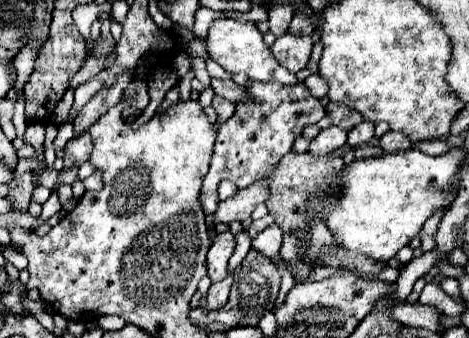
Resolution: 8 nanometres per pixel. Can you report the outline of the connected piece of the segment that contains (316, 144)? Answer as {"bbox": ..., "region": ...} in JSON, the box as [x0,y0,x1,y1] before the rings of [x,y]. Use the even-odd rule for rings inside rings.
{"bbox":[308,126,346,156],"region":[[[330,126],[326,130],[322,130],[308,146],[308,152],[312,152],[314,156],[326,156],[332,154],[336,150],[340,150],[346,144],[346,132],[342,128]]]}

